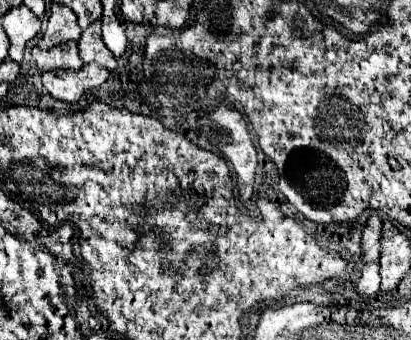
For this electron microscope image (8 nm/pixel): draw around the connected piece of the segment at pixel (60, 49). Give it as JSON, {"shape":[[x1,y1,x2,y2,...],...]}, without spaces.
{"shape":[[67,41,63,45,55,45,49,51,41,51,39,47,33,47,33,59,41,73,45,71,57,71,57,69,71,69,79,71,83,67,83,61,77,53,77,43]]}

